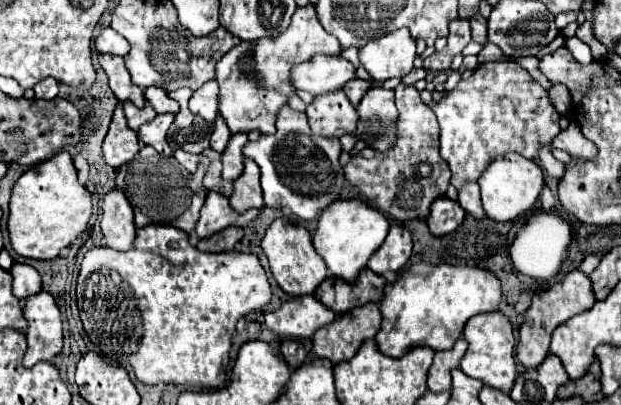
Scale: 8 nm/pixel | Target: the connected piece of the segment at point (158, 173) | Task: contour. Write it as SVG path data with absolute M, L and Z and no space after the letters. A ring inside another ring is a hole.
M142 147L140 153L130 163L120 167L116 177L116 189L124 191L130 203L134 205L136 227L162 223L190 233L196 227L200 209L208 193L202 185L202 177L208 165L210 165L210 159L202 157L202 163L198 163L196 173L190 173L182 165L178 165L174 157L162 157L152 147Z

